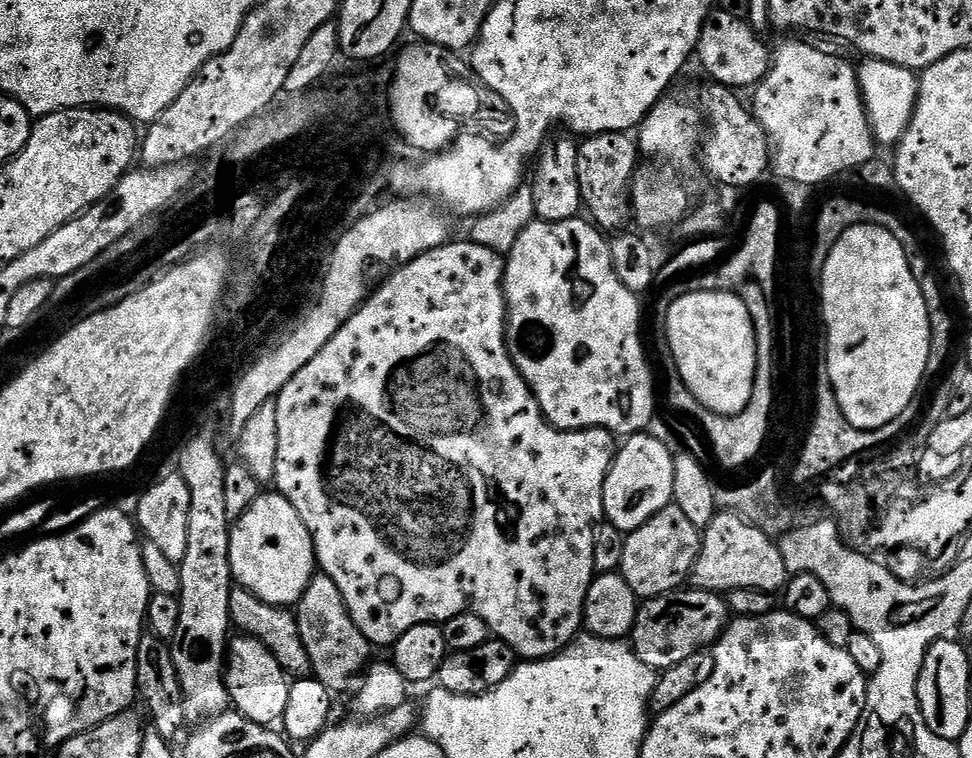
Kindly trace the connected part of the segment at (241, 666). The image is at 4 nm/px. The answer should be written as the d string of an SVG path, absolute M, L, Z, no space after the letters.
M252 636L237 637L229 643L224 674L231 707L255 724L279 725L286 714L290 677L265 644Z

